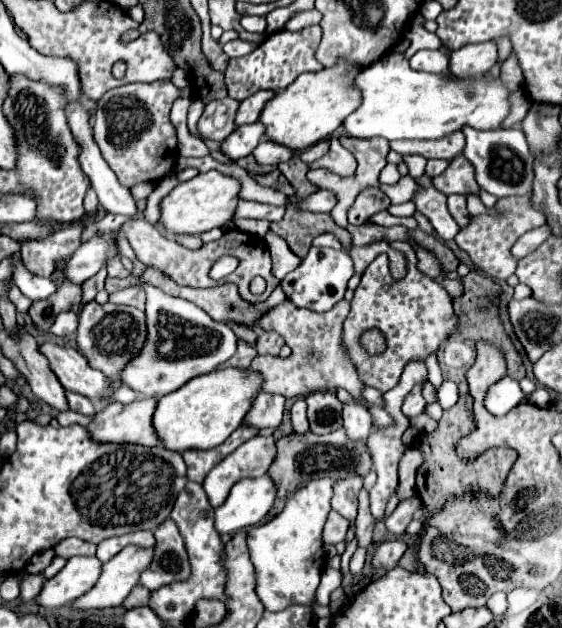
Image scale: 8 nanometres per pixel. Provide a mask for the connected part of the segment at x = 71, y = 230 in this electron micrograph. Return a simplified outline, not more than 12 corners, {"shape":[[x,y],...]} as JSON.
{"shape":[[72,223],[38,241],[22,243],[24,265],[50,277],[56,261],[82,243],[84,227]]}

